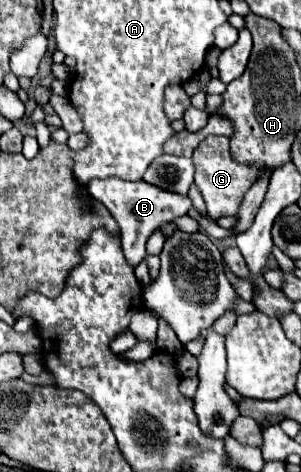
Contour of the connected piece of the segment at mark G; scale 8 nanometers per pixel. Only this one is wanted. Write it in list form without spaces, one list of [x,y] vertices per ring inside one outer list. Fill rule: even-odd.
[[[206,136],[202,144],[194,150],[192,160],[196,166],[196,186],[202,192],[208,216],[222,218],[222,216],[238,214],[244,194],[258,178],[258,166],[246,166],[240,162],[234,162],[230,154],[230,138],[224,138],[224,136]]]

